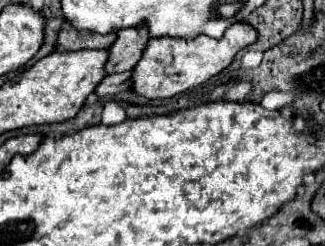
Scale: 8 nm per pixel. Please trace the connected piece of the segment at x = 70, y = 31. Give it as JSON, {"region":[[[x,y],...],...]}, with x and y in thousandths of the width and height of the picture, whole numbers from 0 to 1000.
{"region":[[[194,102],[182,159],[175,159],[175,199],[200,207],[237,207],[237,199],[335,199],[360,159],[360,134],[329,134],[305,142],[286,126],[243,126],[225,102]]]}

